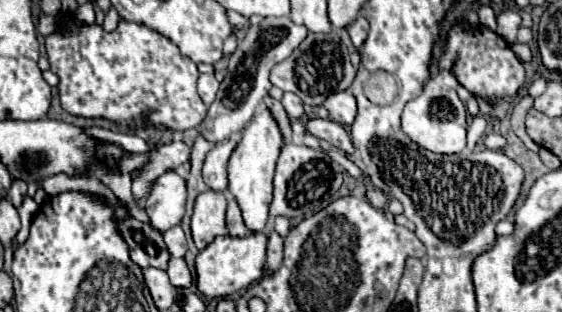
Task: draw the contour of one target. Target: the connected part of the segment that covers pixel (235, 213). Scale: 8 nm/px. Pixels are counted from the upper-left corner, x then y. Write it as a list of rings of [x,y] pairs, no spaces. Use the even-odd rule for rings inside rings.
[[[225,190],[225,196],[229,200],[229,206],[227,206],[227,228],[229,228],[229,234],[231,236],[245,236],[245,234],[249,234],[251,230],[245,226],[245,222],[241,218],[241,210],[237,206],[237,200],[233,198],[233,194],[229,190]]]

